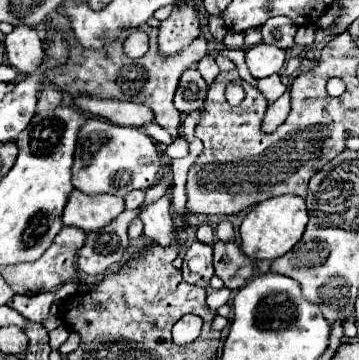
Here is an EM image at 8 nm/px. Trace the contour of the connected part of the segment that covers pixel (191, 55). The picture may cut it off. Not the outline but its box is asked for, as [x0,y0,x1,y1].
[48,25,206,139]

